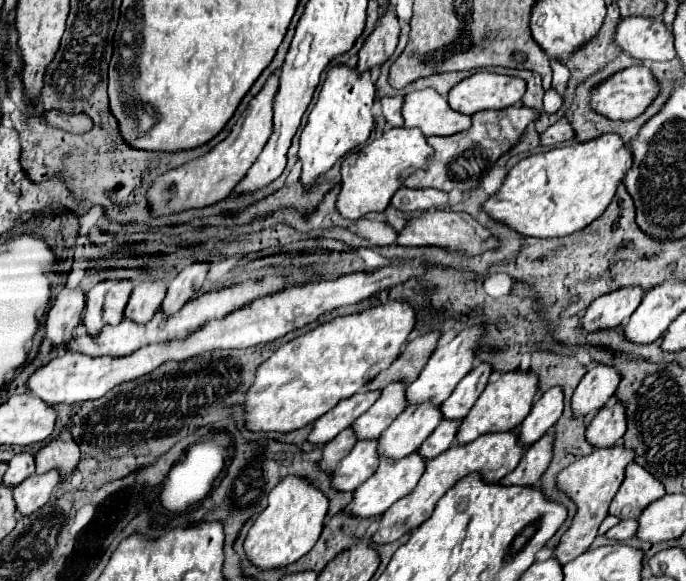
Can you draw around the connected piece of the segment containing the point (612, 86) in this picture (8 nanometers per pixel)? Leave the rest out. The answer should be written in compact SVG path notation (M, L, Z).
M634 65L628 69L622 69L614 75L610 75L608 79L604 79L602 83L598 83L596 87L592 87L590 93L590 107L610 119L634 119L640 113L644 113L644 109L652 103L652 99L658 95L658 85L654 75L650 73L650 69L646 65Z

